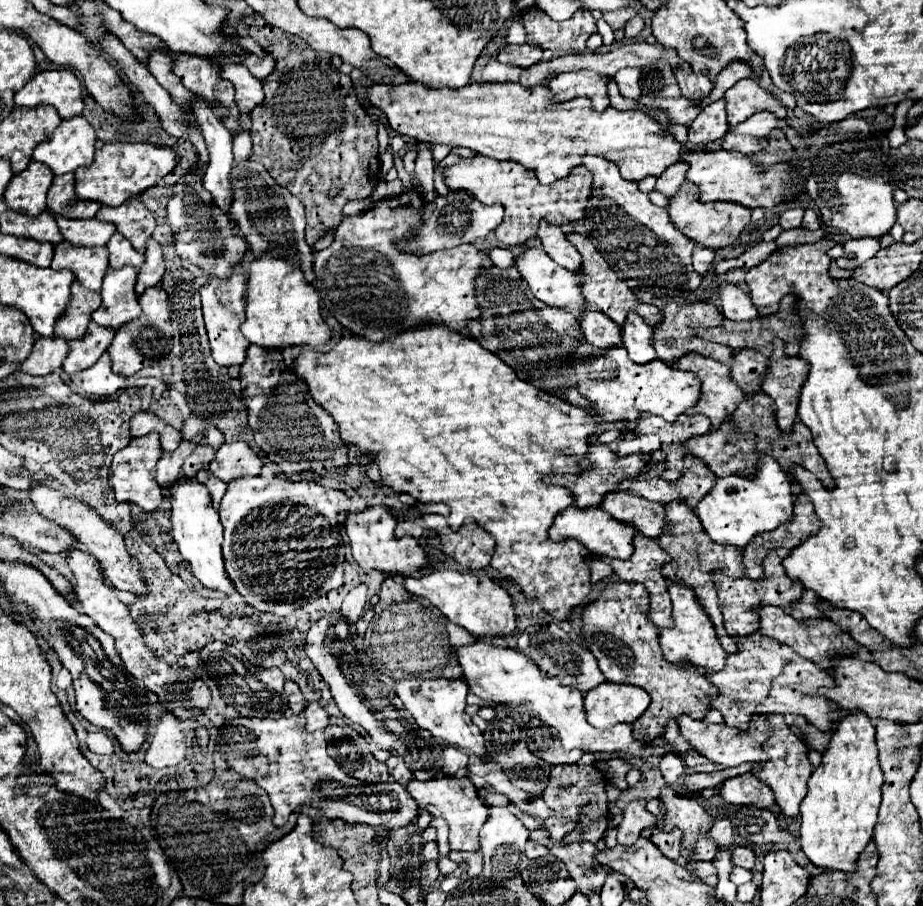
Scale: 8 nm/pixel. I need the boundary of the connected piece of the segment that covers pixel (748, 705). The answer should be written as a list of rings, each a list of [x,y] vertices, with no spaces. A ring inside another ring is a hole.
[[[752,633],[740,637],[740,651],[728,655],[722,671],[708,671],[706,677],[712,681],[712,685],[718,687],[718,695],[710,699],[710,707],[720,711],[724,723],[736,729],[746,729],[748,717],[752,713],[804,715],[822,731],[828,731],[830,723],[838,719],[838,707],[826,697],[818,695],[820,687],[834,685],[832,675],[768,635]]]

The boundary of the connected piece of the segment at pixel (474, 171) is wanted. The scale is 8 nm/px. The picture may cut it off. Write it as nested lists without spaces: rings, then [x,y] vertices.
[[[476,155],[474,159],[458,161],[452,167],[446,167],[444,177],[450,191],[464,189],[486,205],[492,203],[504,205],[506,215],[495,229],[497,239],[504,245],[520,245],[526,239],[534,237],[540,219],[546,219],[548,223],[556,225],[582,219],[586,209],[586,197],[590,197],[592,191],[592,175],[584,165],[574,167],[568,177],[552,185],[542,185],[536,173],[532,173],[532,169],[524,169],[522,165],[516,165],[516,161],[496,161],[484,155]]]

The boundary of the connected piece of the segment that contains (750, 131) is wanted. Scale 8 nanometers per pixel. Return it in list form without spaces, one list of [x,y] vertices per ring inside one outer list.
[[[760,111],[756,115],[752,115],[750,119],[746,119],[744,123],[738,125],[730,125],[728,133],[744,133],[744,135],[756,135],[756,137],[766,137],[772,129],[784,129],[788,127],[786,121],[778,119],[774,113],[770,111]]]

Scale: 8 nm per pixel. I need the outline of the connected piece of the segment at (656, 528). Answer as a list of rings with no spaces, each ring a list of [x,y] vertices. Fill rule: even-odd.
[[[610,491],[604,495],[598,507],[602,511],[608,511],[616,521],[634,525],[640,533],[648,537],[658,537],[660,531],[664,531],[662,505],[648,501],[644,497],[626,491]]]

